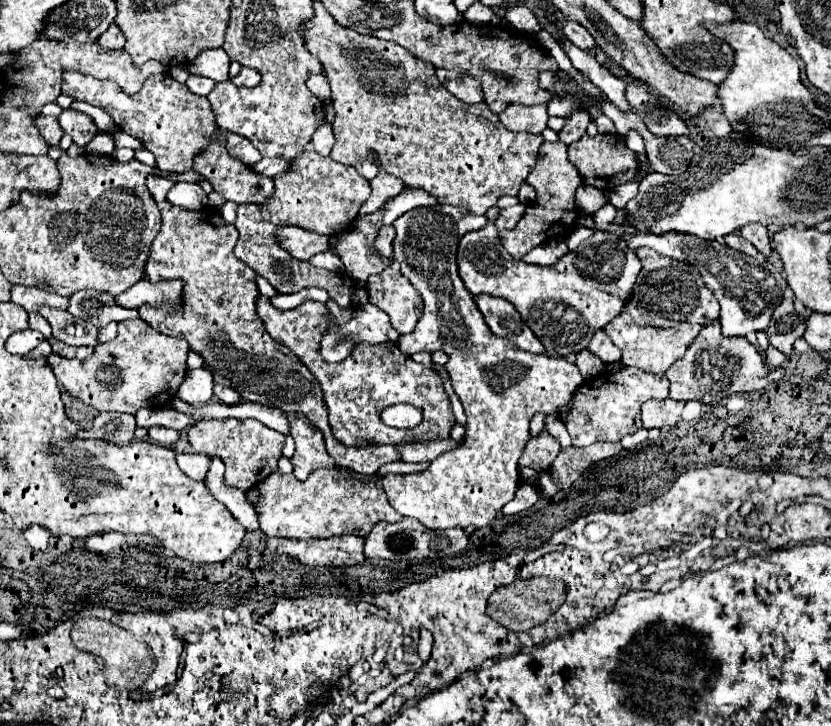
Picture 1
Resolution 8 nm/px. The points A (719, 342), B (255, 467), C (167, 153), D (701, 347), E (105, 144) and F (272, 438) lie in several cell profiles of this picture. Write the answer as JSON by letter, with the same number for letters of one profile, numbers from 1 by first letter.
{"A":1,"B":2,"C":3,"D":1,"E":4,"F":2}

